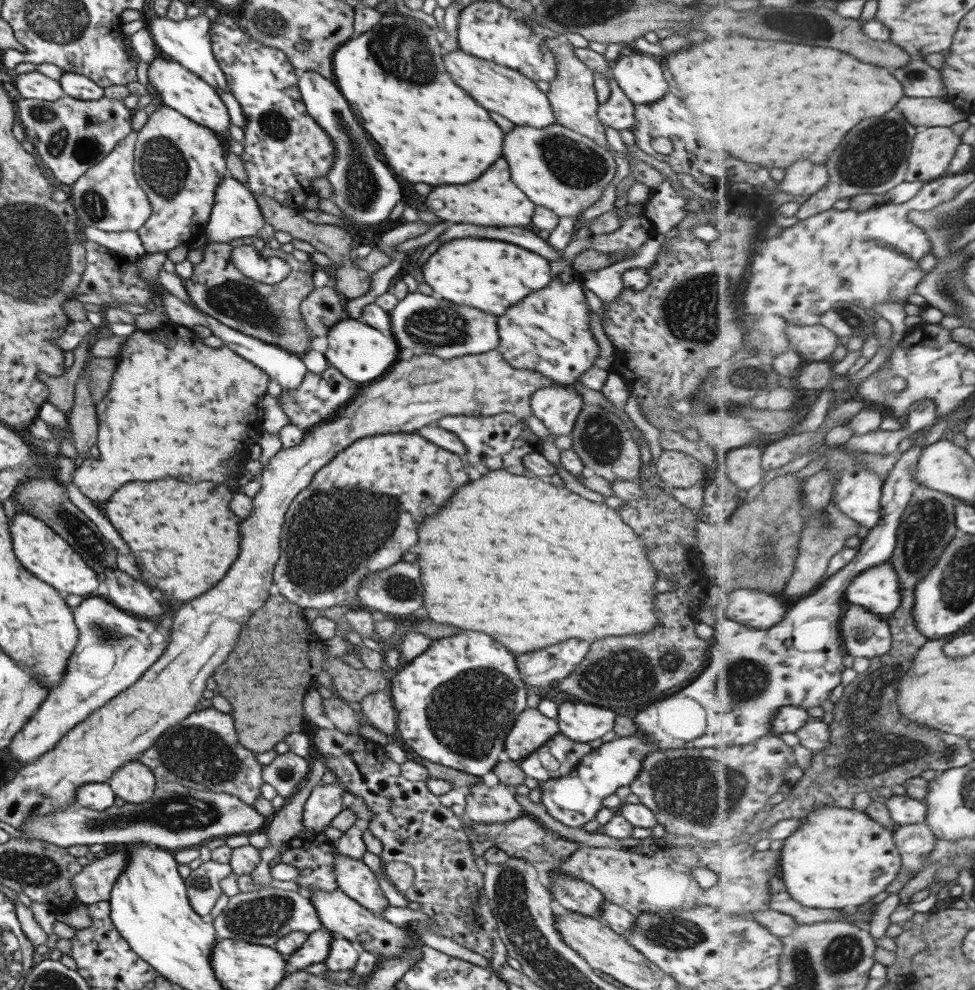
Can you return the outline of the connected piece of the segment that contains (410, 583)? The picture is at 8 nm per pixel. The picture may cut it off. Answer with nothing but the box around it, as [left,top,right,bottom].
[358,562,422,616]

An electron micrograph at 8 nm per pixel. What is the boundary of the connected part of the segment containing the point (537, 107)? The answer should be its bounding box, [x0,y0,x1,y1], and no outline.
[444,45,556,128]

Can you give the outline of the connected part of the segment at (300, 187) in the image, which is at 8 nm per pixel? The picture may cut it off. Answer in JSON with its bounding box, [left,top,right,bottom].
[209,14,335,211]

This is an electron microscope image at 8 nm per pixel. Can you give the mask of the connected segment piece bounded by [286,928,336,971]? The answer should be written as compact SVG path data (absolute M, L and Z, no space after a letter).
M324 928L311 932L300 949L286 957L288 966L292 967L292 970L304 971L311 964L324 963L328 958L335 933Z

